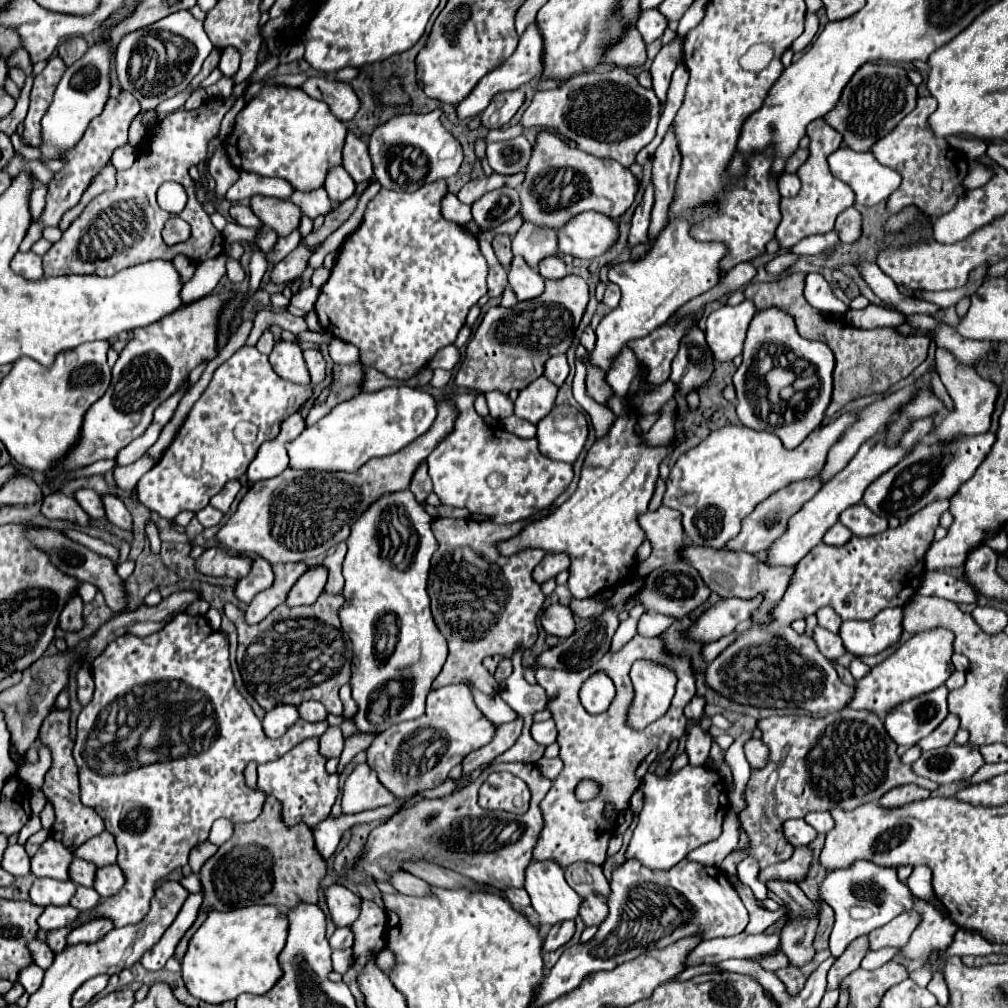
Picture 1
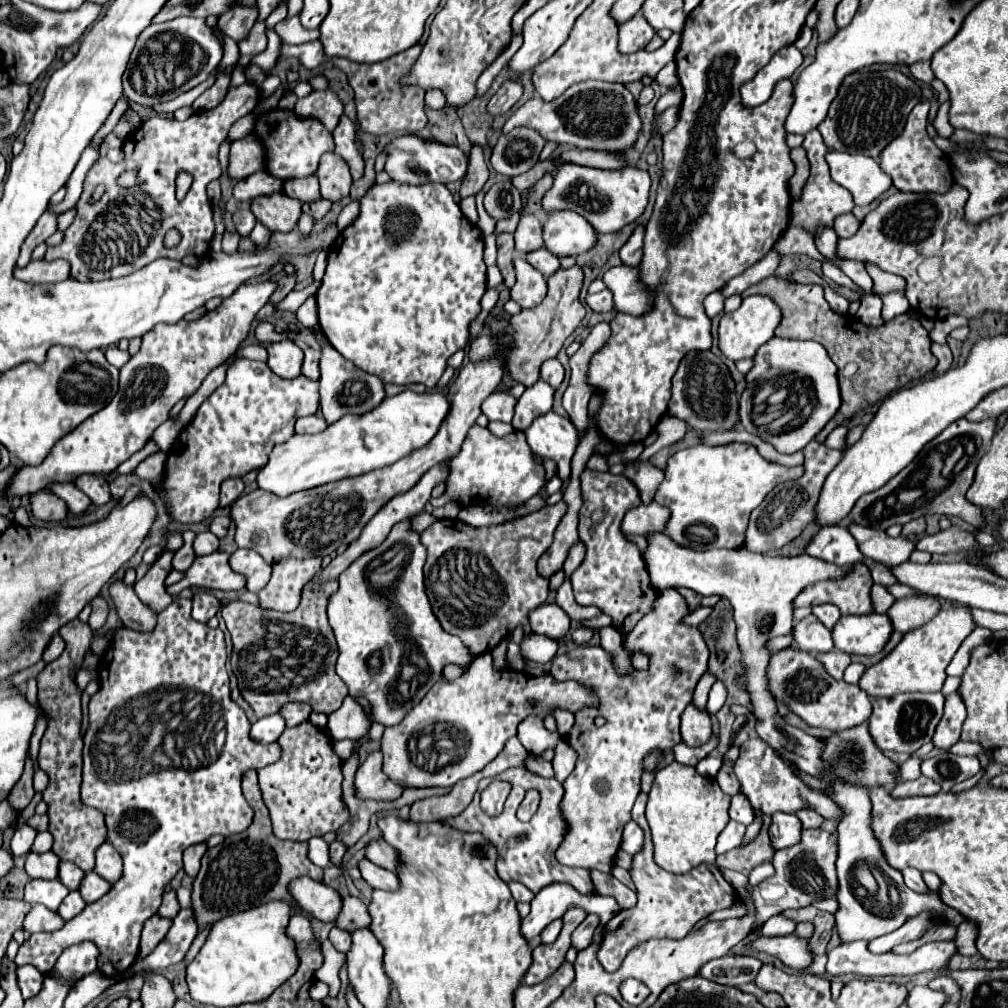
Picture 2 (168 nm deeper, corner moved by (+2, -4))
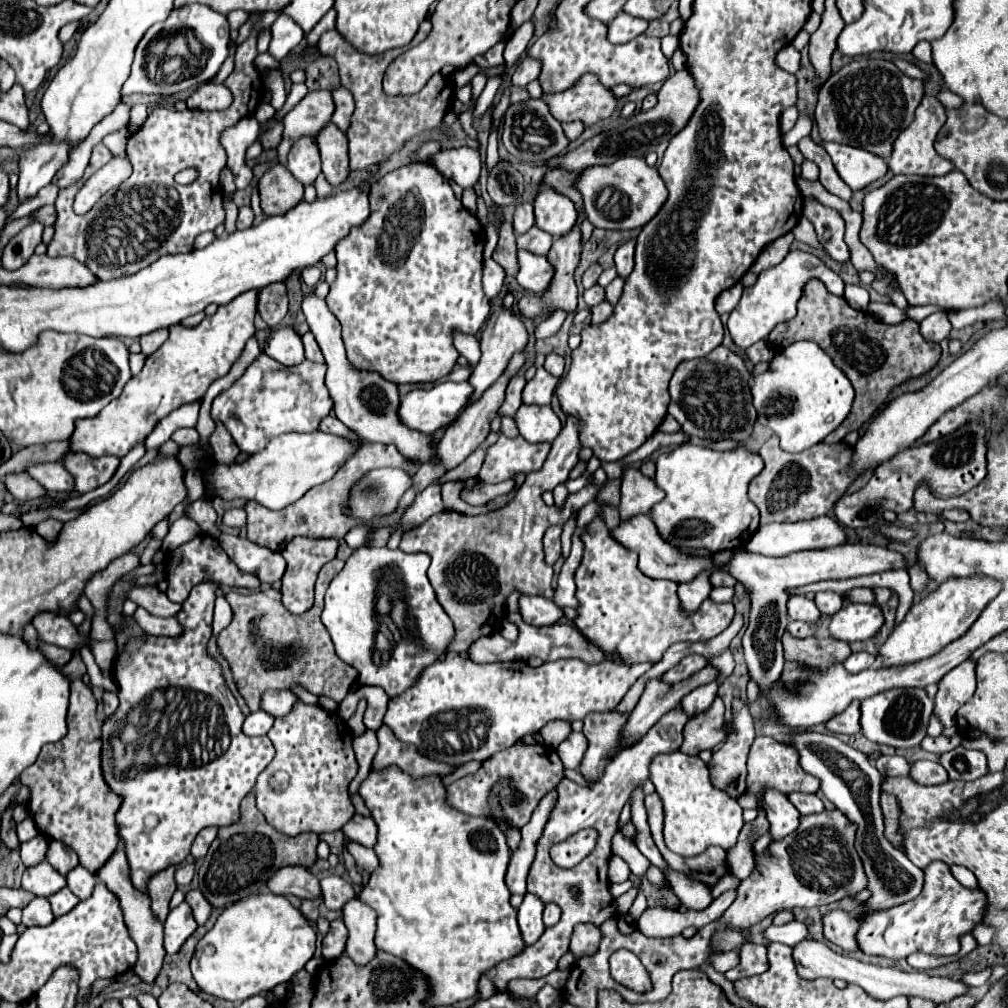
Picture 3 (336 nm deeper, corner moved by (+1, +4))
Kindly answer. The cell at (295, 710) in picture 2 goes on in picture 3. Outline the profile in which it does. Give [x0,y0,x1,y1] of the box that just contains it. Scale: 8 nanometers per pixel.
[261,690,299,718]

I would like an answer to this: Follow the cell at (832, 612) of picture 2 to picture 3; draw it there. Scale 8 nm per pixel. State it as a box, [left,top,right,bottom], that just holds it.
[815,592,843,616]

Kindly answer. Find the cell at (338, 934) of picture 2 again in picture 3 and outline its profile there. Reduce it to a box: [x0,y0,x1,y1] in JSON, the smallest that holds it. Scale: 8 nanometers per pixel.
[323,918,347,960]

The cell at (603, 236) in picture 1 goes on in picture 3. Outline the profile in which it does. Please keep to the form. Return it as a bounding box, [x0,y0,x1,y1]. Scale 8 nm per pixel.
[535,188,579,238]

